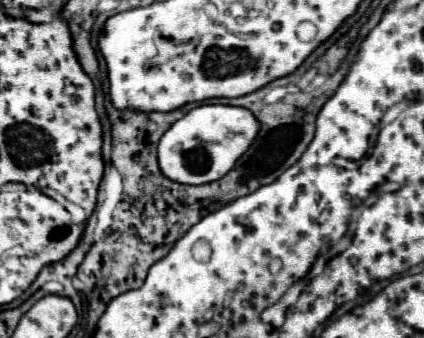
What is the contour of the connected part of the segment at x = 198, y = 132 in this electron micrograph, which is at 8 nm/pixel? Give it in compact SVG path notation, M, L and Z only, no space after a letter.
M199 105L175 121L159 141L159 167L165 177L185 185L205 185L225 177L259 133L257 117L243 107Z

